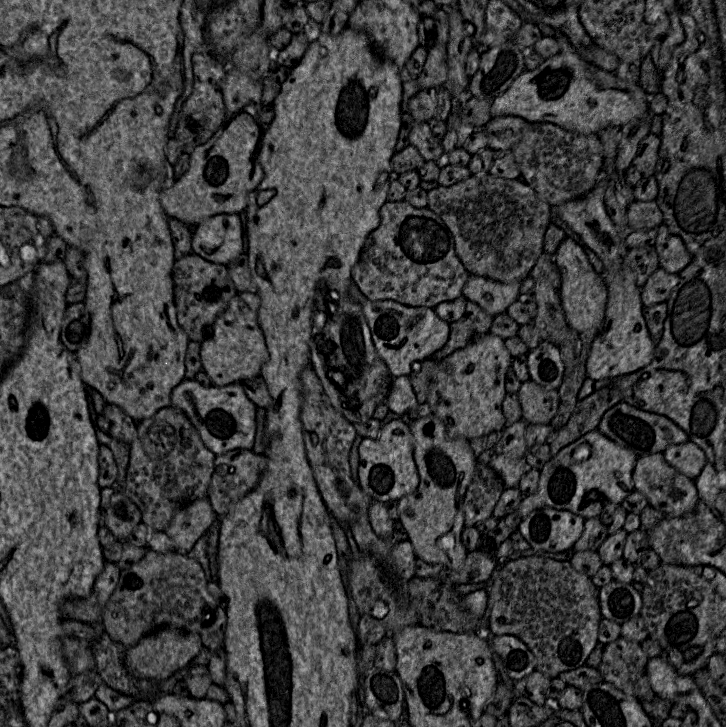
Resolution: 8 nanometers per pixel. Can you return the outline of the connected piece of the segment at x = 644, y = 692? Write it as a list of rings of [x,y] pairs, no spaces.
[[[619,637],[604,646],[597,668],[603,681],[639,701],[652,701],[656,694],[646,672],[649,657],[641,644]]]

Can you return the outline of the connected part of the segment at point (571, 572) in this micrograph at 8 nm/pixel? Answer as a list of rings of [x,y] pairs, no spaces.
[[[522,557],[506,563],[490,589],[491,636],[513,635],[524,642],[536,658],[536,669],[551,679],[561,672],[584,666],[598,643],[602,619],[598,588],[591,577],[576,571],[570,561]]]

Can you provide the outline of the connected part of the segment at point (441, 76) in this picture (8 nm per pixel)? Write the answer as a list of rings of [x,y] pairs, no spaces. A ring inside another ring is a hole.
[[[434,43],[428,49],[423,69],[416,78],[419,89],[443,86],[447,74],[447,46]]]

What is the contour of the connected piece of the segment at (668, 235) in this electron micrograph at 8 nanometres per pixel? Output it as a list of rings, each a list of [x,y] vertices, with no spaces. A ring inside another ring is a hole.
[[[665,223],[657,228],[654,247],[660,267],[669,273],[679,273],[691,261],[691,256],[682,239],[672,234]]]

